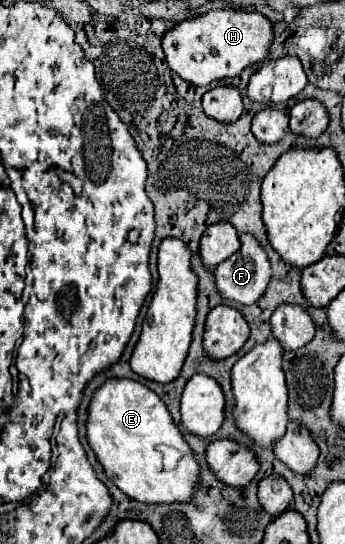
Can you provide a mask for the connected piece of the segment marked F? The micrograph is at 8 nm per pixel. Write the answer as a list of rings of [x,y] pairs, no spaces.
[[[243,233],[239,239],[241,239],[241,249],[217,265],[215,279],[217,279],[217,287],[223,297],[233,299],[243,305],[253,305],[265,293],[269,285],[271,263],[269,263],[265,249],[259,245],[259,241],[253,235]]]

